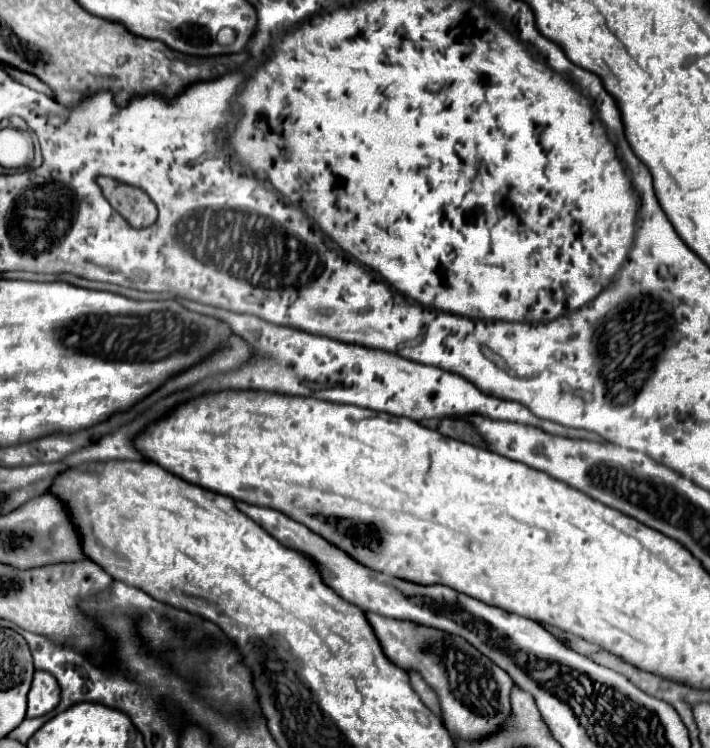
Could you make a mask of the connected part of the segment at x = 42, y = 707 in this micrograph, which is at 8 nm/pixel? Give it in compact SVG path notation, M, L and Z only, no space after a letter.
M44 670L34 672L34 682L28 694L26 718L38 718L52 712L60 702L60 686L56 678Z

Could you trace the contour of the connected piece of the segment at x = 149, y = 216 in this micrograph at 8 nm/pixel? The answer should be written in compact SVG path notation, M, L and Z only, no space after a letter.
M100 178L98 182L112 208L118 210L132 226L144 228L156 222L158 208L142 188L128 186L114 178Z

